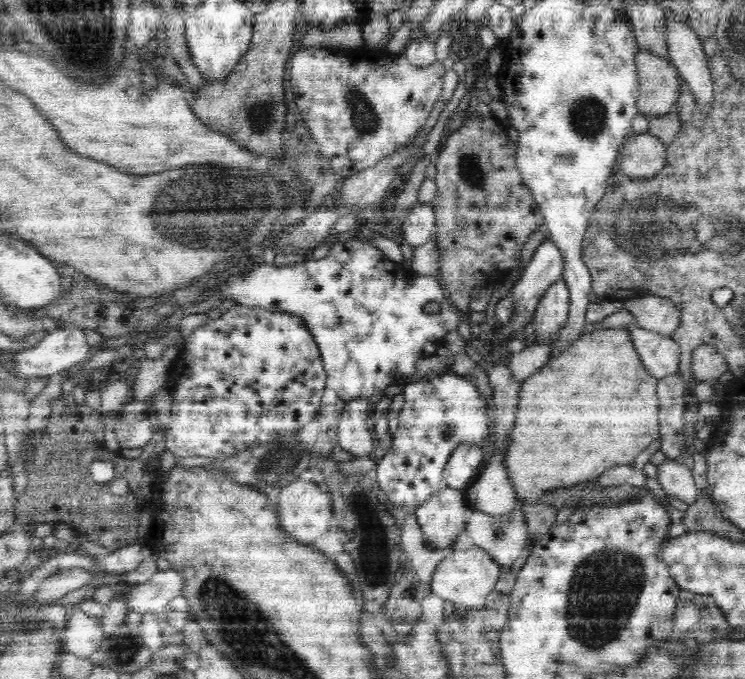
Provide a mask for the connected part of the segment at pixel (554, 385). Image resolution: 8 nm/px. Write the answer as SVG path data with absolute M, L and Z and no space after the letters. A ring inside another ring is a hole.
M626 328L582 333L558 358L549 358L546 366L521 383L516 420L504 450L504 467L519 501L527 497L538 499L550 490L598 479L614 466L632 464L642 450L659 438L657 384L658 379L648 373L636 353Z

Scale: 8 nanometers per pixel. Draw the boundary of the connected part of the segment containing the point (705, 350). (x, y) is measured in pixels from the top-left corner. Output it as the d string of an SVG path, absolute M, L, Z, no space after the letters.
M702 344L694 350L691 361L691 374L694 382L717 379L729 369L727 360L715 352L709 344Z

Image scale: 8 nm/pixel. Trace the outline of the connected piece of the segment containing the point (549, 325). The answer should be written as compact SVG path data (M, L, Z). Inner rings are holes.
M560 278L548 287L536 307L530 324L532 338L544 342L560 331L568 320L569 304L569 288Z

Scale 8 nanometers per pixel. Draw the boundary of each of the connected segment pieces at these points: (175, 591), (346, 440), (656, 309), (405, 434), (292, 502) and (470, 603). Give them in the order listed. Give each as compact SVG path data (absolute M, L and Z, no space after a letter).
M169 568L157 571L149 581L138 583L132 589L126 587L126 605L129 612L154 614L163 617L172 598L180 595L184 588L184 577Z
M354 398L346 402L344 410L339 412L337 445L355 458L368 455L375 447L366 425L370 413L369 402L367 398Z
M638 294L623 302L624 309L634 318L634 323L644 330L671 336L680 326L681 312L669 299L654 294Z
M439 374L431 381L407 383L404 387L406 404L400 412L400 423L397 431L392 435L392 444L388 452L379 460L376 466L377 480L380 489L388 496L396 507L417 509L425 504L433 494L444 487L443 471L450 454L460 446L469 444L484 449L488 446L486 438L492 434L492 419L486 413L486 400L468 377L451 374Z
M298 478L295 482L289 483L276 499L278 506L278 522L284 535L290 535L300 545L314 545L330 528L332 520L332 506L329 502L328 491L314 482L302 482Z
M470 547L465 552L453 549L448 551L434 569L430 583L431 592L452 602L456 608L463 606L466 609L484 609L502 570L503 566L480 547Z

